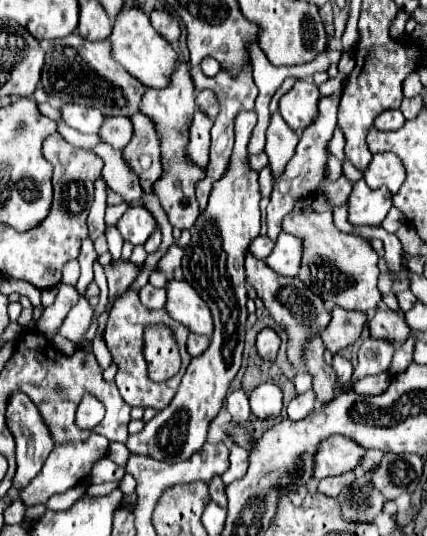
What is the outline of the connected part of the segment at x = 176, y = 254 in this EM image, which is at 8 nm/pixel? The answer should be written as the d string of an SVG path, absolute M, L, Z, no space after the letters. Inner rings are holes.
M170 246L168 250L166 250L166 254L158 260L158 264L156 264L156 270L162 270L162 272L166 272L166 274L172 274L174 272L174 268L178 268L180 266L180 256L184 254L184 250L182 248L176 248L176 246Z

